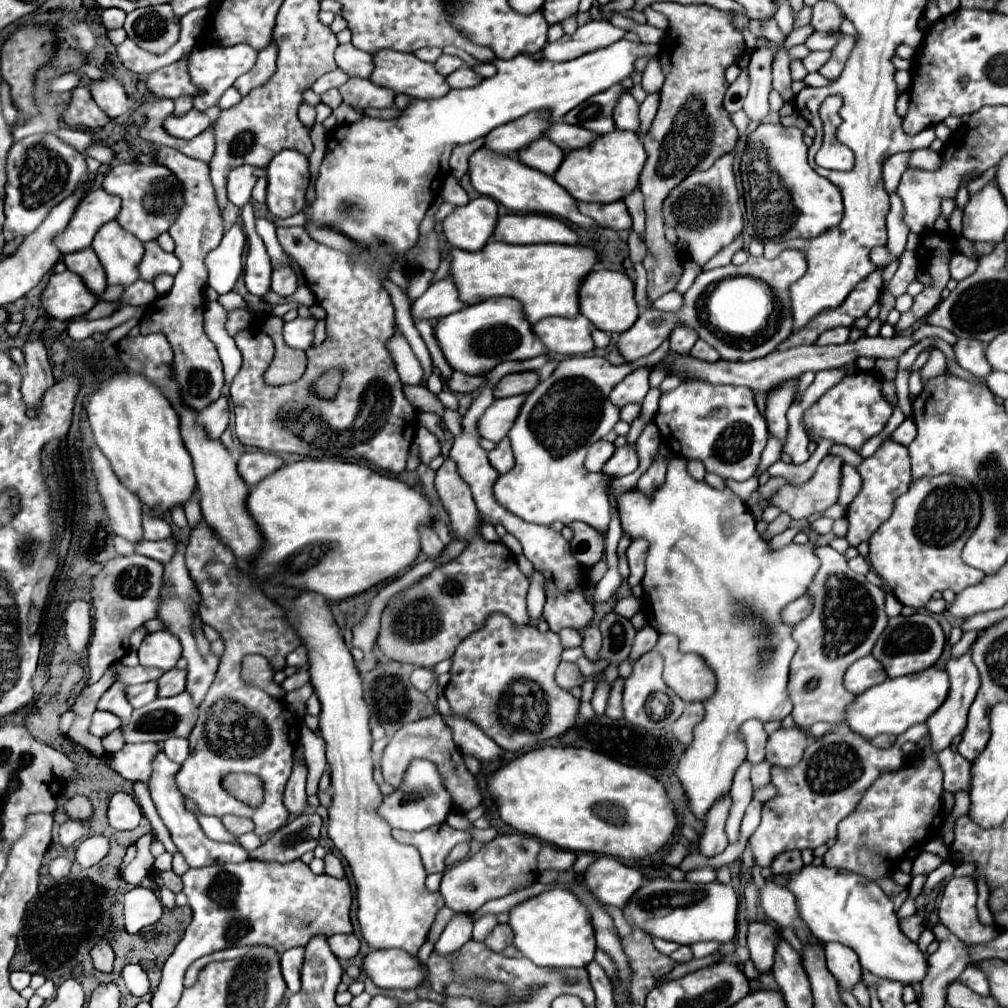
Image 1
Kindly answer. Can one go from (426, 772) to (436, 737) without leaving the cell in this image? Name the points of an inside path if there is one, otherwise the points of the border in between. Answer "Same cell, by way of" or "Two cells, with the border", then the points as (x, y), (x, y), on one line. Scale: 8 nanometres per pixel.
Two cells, with the border (395, 788), (400, 787), (402, 784), (407, 768), (412, 761), (416, 759), (431, 761), (436, 765), (444, 787), (451, 795), (452, 811)

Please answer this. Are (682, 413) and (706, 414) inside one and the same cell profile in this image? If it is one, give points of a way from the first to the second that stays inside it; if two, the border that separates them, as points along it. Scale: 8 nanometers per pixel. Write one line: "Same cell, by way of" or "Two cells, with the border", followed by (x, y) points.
Same cell, by way of (692, 408)

